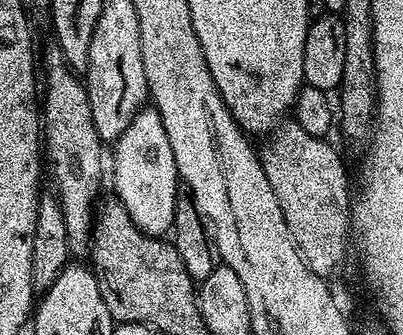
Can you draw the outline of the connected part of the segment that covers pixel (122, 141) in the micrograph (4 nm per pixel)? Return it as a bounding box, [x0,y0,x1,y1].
[113,106,178,237]

